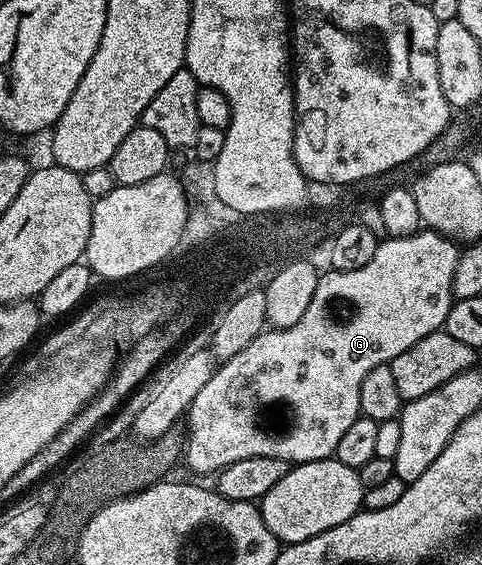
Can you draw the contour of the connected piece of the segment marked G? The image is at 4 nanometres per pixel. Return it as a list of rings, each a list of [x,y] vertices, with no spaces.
[[[429,228],[419,229],[417,234],[400,236],[399,238],[383,237],[376,248],[376,256],[364,264],[364,268],[355,270],[330,270],[329,273],[323,273],[316,284],[316,292],[312,296],[312,304],[308,304],[308,312],[300,316],[292,328],[276,330],[267,328],[263,330],[248,348],[243,348],[241,352],[236,352],[236,356],[225,359],[215,369],[214,375],[200,388],[196,400],[192,400],[188,411],[188,437],[185,439],[184,462],[191,466],[198,474],[210,474],[224,469],[228,464],[236,460],[244,460],[248,456],[276,456],[280,460],[291,464],[300,462],[315,462],[321,458],[329,458],[333,455],[336,444],[340,444],[346,429],[352,425],[352,420],[356,420],[362,414],[360,408],[360,384],[364,384],[364,376],[372,372],[372,368],[385,366],[400,352],[408,352],[416,340],[424,340],[432,332],[443,329],[446,325],[446,317],[450,311],[450,305],[455,302],[454,296],[454,277],[458,267],[458,255],[460,246],[455,239],[446,237],[445,234],[437,234],[435,230]]]

